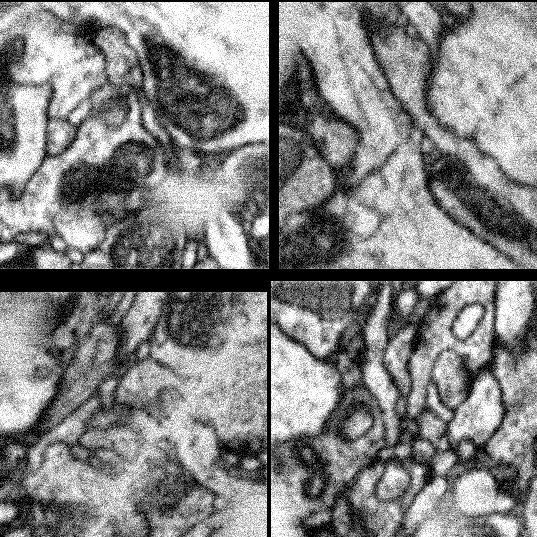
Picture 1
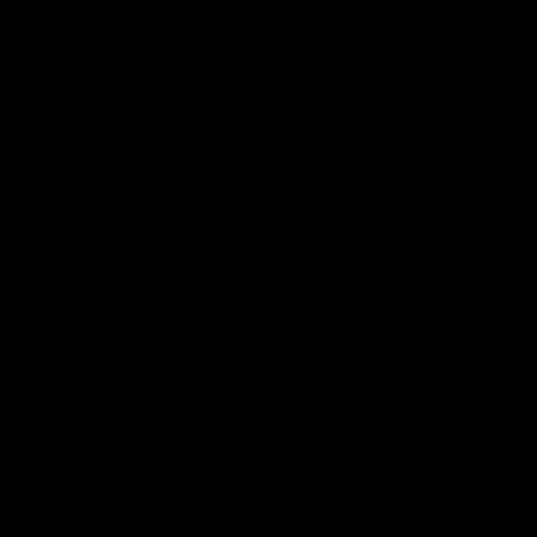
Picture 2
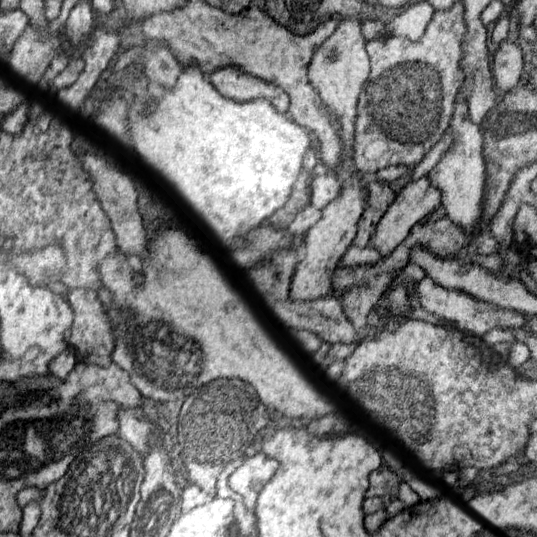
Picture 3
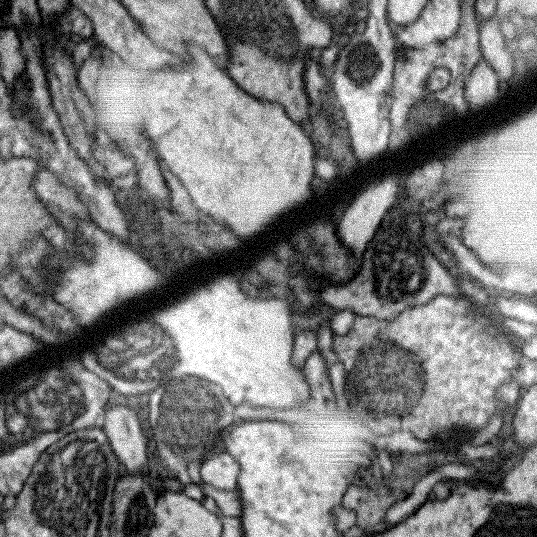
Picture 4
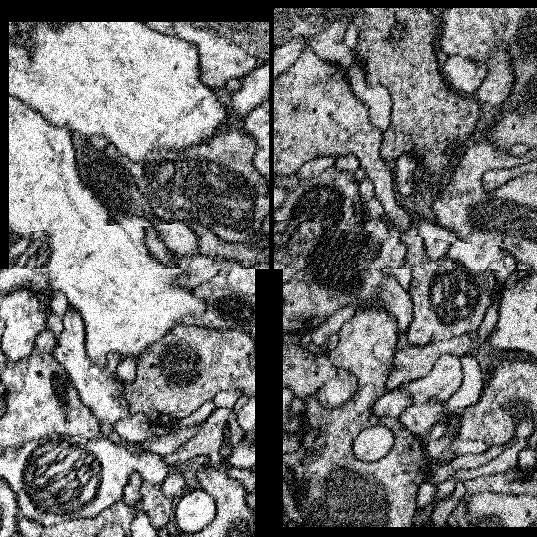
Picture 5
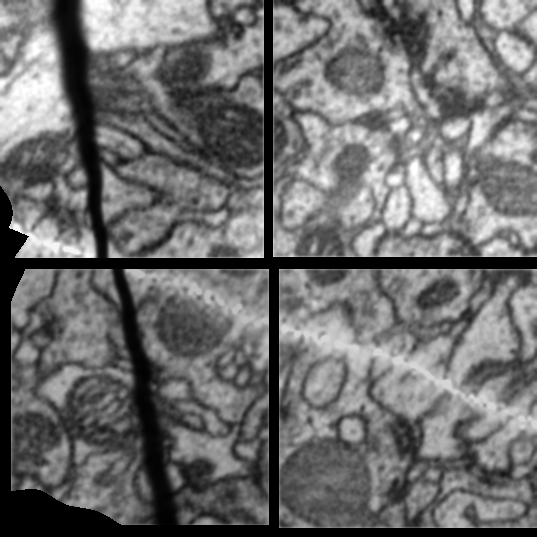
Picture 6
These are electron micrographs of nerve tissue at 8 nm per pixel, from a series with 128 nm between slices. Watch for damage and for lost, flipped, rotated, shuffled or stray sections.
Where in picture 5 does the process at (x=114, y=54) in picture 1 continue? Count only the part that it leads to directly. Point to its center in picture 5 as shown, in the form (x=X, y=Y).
(x=59, y=306)

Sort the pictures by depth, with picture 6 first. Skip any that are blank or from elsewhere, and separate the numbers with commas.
6, 5, 1, 4, 3

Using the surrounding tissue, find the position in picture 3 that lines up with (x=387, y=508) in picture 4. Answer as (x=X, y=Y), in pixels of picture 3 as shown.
(x=409, y=498)

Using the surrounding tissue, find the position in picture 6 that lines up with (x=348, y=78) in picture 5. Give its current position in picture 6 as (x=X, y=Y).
(x=397, y=41)

